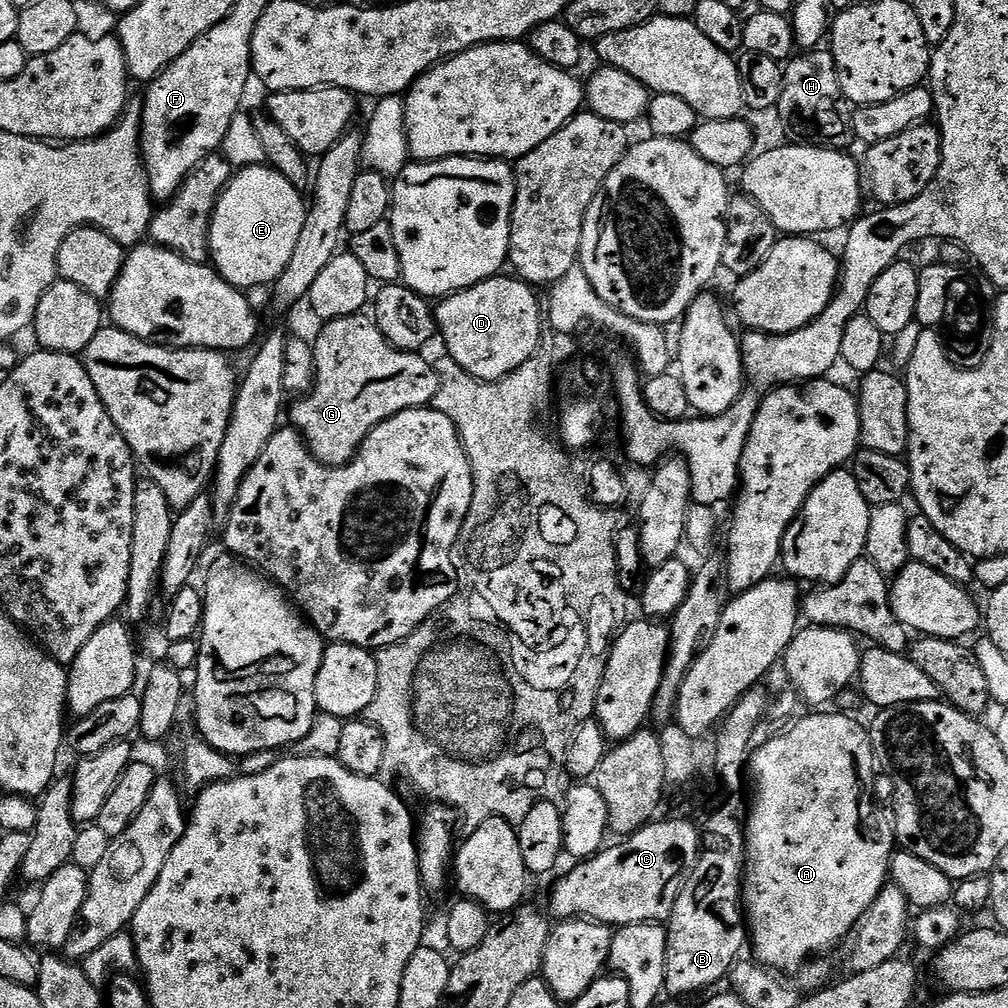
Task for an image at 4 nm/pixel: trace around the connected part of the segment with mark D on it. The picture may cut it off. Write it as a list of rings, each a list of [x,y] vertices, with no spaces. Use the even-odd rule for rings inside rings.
[[[494,275],[489,280],[463,288],[461,292],[445,296],[434,308],[438,336],[441,341],[444,339],[447,359],[462,366],[462,370],[466,370],[474,378],[486,382],[501,380],[518,370],[518,366],[522,366],[522,362],[526,362],[532,357],[534,350],[538,350],[540,337],[546,328],[542,319],[542,300],[541,297],[540,300],[536,297],[537,289],[519,278],[504,275]]]

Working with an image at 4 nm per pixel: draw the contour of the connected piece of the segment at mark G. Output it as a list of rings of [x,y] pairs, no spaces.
[[[364,314],[336,318],[325,323],[314,343],[316,349],[316,385],[306,396],[291,405],[291,427],[300,433],[312,456],[330,468],[340,468],[355,458],[364,440],[382,422],[411,408],[426,408],[435,401],[440,377],[435,367],[423,360],[423,355],[395,348],[378,330],[375,319]]]

